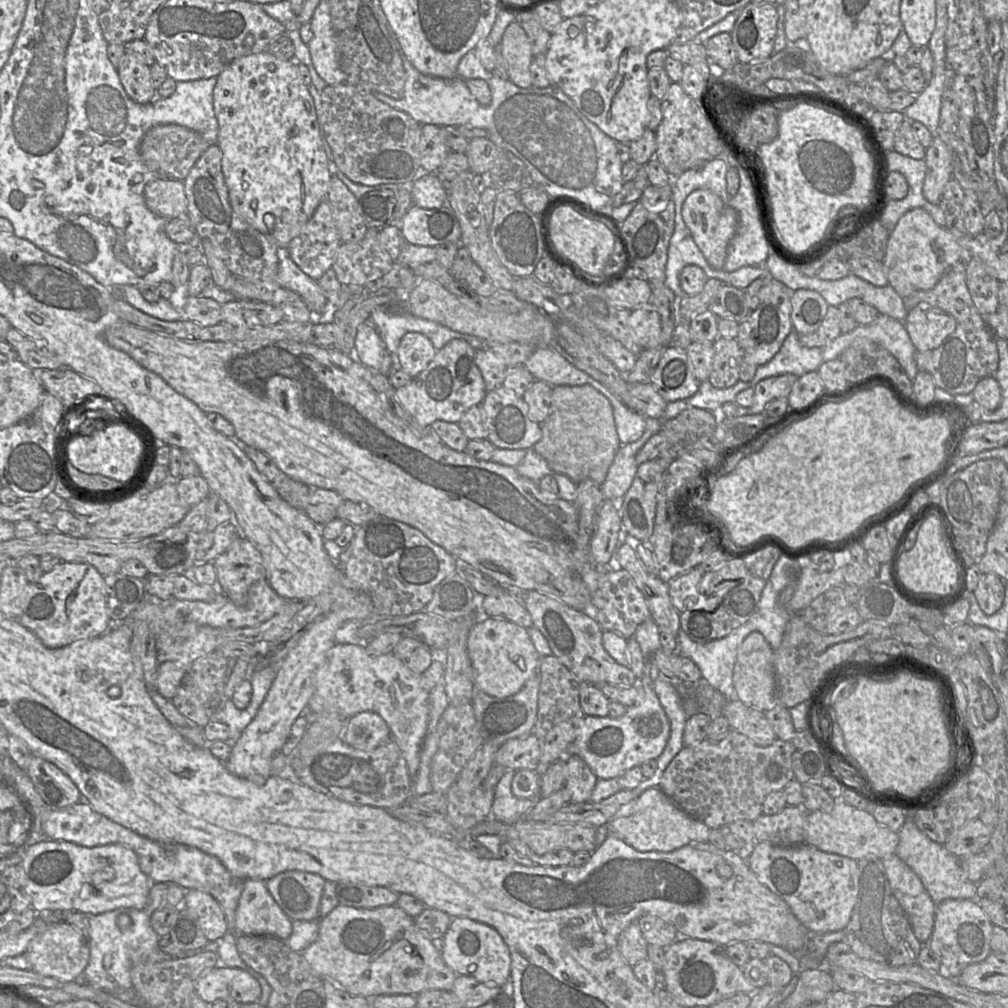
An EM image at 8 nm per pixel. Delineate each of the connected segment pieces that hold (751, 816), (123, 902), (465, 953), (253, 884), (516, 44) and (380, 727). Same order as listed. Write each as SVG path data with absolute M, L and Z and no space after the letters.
M731 729L719 742L704 739L693 745L684 745L665 769L659 787L688 815L703 822L709 828L729 825L737 820L754 821L763 814L766 796L775 790L782 790L795 779L792 768L792 741L776 739L769 746L758 746L746 735Z
M48 840L28 847L20 863L23 891L36 912L76 911L97 915L118 908L143 909L152 885L142 872L137 854L121 844L84 847L64 840Z
M467 917L452 918L441 939L441 955L445 964L457 975L471 976L489 986L510 989L511 955L499 932Z
M244 880L235 914L235 933L280 940L286 940L291 935L292 920L270 895L265 881Z
M516 21L506 28L501 40L501 51L510 81L520 88L531 88L530 65L534 56L526 32Z
M364 711L348 718L341 739L348 745L371 751L386 743L391 731L384 719L372 711Z

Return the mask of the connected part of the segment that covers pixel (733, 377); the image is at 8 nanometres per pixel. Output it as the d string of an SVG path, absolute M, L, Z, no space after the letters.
M718 337L714 342L712 371L707 381L718 389L734 386L739 380L743 351L736 339Z

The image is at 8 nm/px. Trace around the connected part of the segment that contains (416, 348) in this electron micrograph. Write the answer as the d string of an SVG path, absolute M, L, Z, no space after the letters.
M408 332L402 337L396 353L399 368L415 377L427 368L436 352L432 342L424 334Z

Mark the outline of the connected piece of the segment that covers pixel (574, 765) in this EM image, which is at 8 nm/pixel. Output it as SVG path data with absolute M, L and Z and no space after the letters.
M578 755L567 760L567 777L564 788L570 793L570 803L584 803L590 800L597 783L597 776Z

